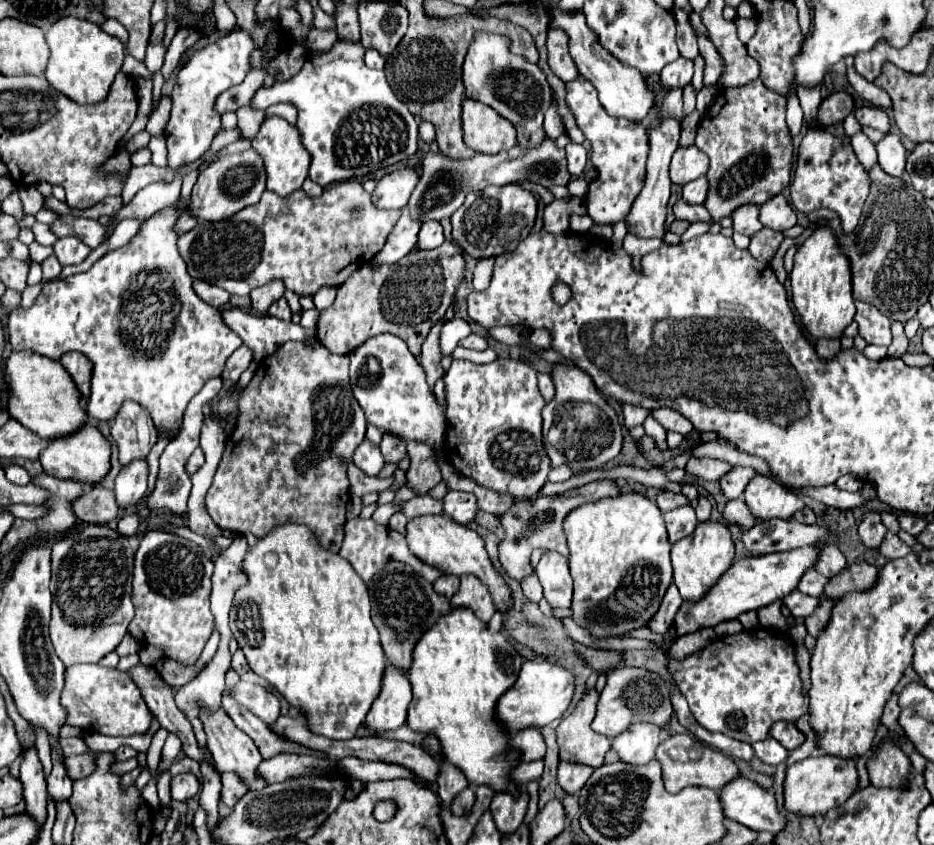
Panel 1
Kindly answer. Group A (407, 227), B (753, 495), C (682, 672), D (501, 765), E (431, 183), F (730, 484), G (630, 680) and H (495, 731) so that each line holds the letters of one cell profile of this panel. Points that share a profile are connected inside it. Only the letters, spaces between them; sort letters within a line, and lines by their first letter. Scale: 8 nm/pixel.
A
B
C
D H
E
F
G

